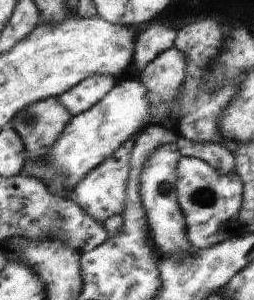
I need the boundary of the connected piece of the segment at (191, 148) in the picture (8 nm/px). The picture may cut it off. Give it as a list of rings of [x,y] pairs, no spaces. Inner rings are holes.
[[[179,136],[176,145],[181,156],[198,157],[218,169],[223,175],[236,173],[235,156],[222,143],[192,142],[184,136]]]

